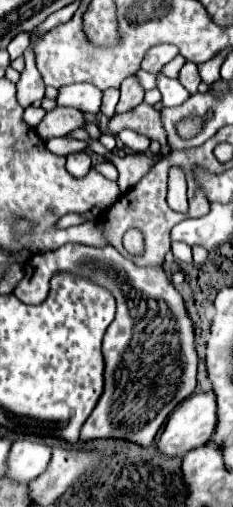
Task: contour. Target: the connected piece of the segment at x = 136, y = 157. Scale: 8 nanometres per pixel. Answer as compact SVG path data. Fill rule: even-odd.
M75 129L71 131L67 137L73 137L73 139L85 139L89 143L91 150L103 157L108 157L113 161L113 165L117 167L119 171L119 187L121 191L129 191L137 181L141 181L141 177L151 171L151 165L155 165L159 159L163 159L163 151L159 151L157 155L155 153L129 153L125 155L123 159L119 159L118 156L114 155L112 151L107 150L99 141L93 140L87 131L83 129Z

